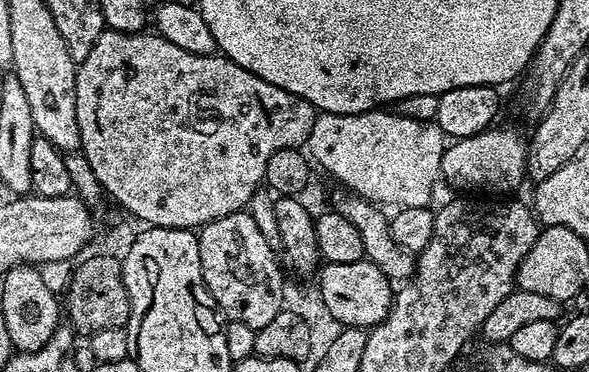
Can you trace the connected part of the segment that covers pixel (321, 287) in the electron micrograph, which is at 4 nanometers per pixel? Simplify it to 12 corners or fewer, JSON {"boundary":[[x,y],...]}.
{"boundary":[[371,260],[323,263],[316,289],[342,326],[369,330],[394,305]]}

